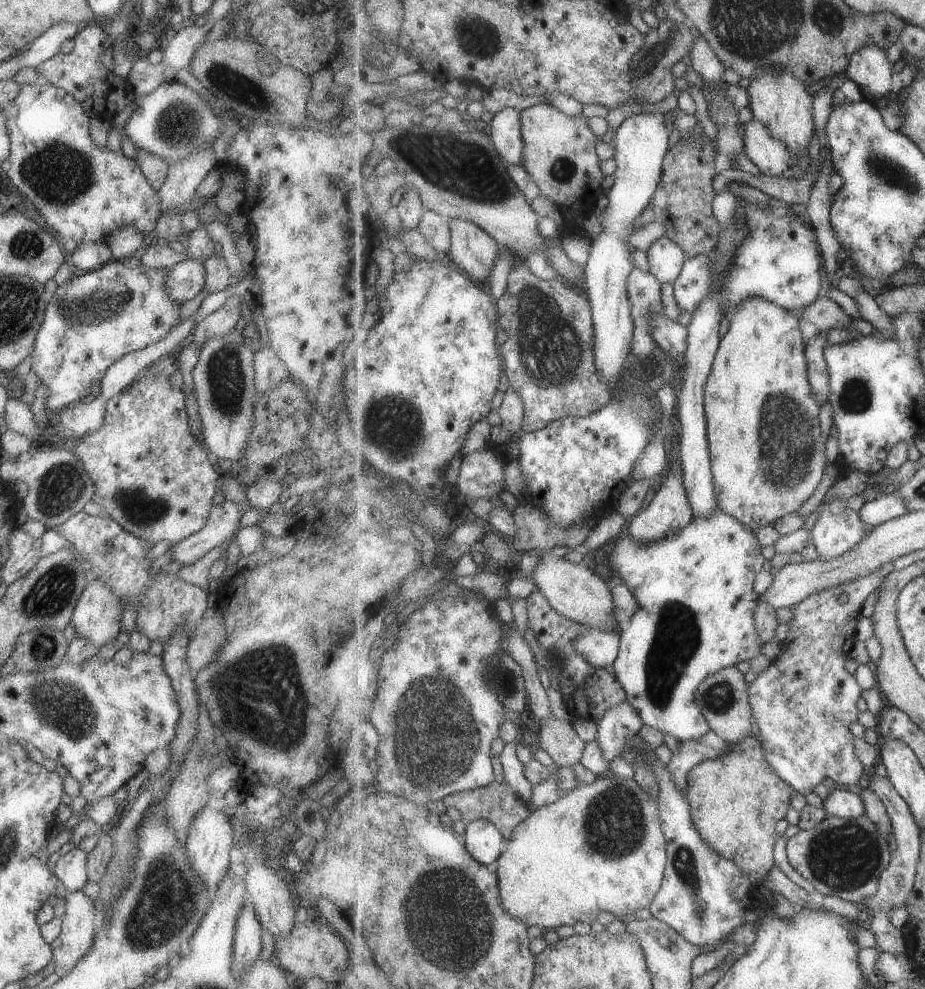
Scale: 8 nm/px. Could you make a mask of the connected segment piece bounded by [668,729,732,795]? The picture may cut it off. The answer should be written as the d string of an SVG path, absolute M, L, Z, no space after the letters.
M713 729L703 738L681 742L680 749L674 752L669 766L669 772L673 773L673 780L682 793L689 795L690 772L706 760L727 756L732 744L720 736Z

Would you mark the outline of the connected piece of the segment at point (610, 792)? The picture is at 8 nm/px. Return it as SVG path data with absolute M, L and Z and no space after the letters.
M612 773L598 777L593 784L582 784L574 791L564 794L556 803L536 808L533 814L526 821L523 821L516 828L514 837L507 843L506 852L498 861L496 868L499 872L502 896L508 913L525 921L530 927L538 926L542 929L550 928L556 930L563 925L575 925L576 922L586 922L589 925L598 920L598 916L604 911L613 913L616 918L621 916L636 915L638 910L651 909L658 894L662 891L666 879L667 864L669 862L669 839L663 828L662 812L659 802L653 799L650 794L635 780L625 780Z

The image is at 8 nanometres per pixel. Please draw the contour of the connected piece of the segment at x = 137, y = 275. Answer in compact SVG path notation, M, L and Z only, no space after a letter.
M113 260L101 269L75 274L69 282L49 294L44 321L31 354L32 369L50 390L46 400L50 413L62 411L72 403L90 398L91 383L101 382L114 362L130 352L160 341L182 322L178 317L181 306L168 297L166 276L166 269L147 268L142 264L128 268L123 260Z

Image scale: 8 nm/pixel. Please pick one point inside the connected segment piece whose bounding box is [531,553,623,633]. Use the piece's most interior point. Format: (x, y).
(576, 591)

